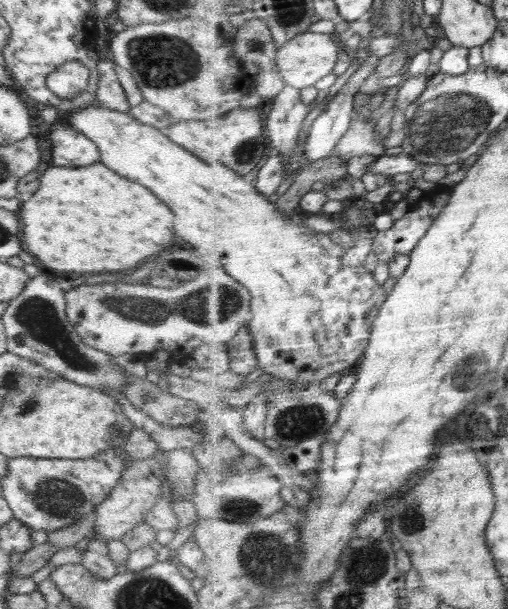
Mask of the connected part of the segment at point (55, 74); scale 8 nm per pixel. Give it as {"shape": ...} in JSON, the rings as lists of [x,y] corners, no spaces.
{"shape":[[[70,59],[47,75],[46,86],[63,99],[73,99],[88,84],[90,71],[86,65]]]}

